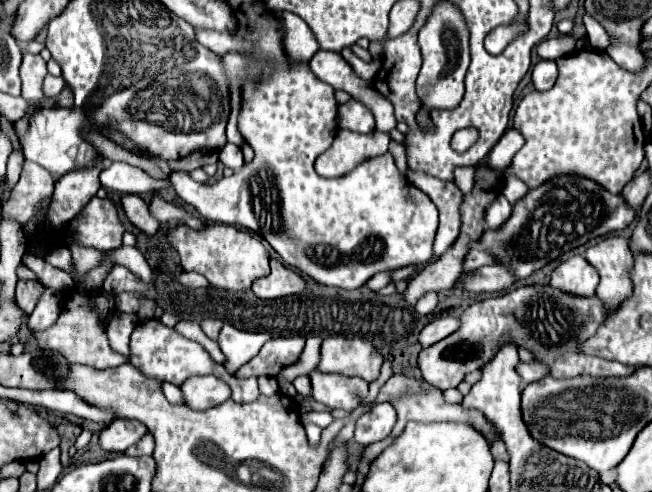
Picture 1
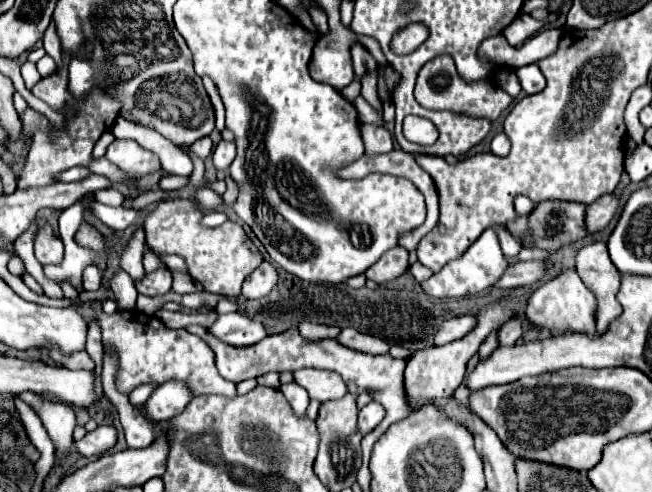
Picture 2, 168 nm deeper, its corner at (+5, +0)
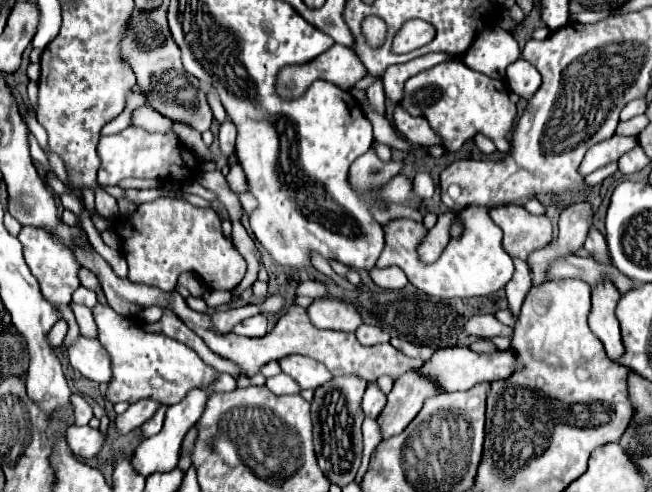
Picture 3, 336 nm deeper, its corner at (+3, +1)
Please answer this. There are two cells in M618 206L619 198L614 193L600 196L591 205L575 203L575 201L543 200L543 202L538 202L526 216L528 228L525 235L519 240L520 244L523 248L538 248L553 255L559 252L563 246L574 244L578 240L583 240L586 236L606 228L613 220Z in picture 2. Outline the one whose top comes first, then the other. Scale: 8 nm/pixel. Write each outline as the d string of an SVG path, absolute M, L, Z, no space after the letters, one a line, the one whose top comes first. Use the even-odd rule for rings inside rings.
M614 193L600 196L594 203L588 205L586 224L587 231L591 233L602 231L613 220L617 207L619 206L619 198Z
M543 200L543 202L538 202L526 216L528 228L525 235L519 240L521 246L527 249L538 248L553 255L559 252L563 246L583 240L592 234L587 231L587 207L588 204L575 203L575 201Z

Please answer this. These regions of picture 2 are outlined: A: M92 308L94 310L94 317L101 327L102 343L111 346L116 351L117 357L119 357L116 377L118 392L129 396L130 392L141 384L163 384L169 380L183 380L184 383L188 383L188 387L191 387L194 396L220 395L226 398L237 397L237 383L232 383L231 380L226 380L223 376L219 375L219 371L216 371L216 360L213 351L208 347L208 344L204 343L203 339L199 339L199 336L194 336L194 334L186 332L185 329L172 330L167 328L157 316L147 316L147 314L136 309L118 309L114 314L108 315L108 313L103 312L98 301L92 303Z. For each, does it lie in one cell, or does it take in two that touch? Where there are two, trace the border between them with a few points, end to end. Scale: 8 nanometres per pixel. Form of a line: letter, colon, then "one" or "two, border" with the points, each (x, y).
A: one

